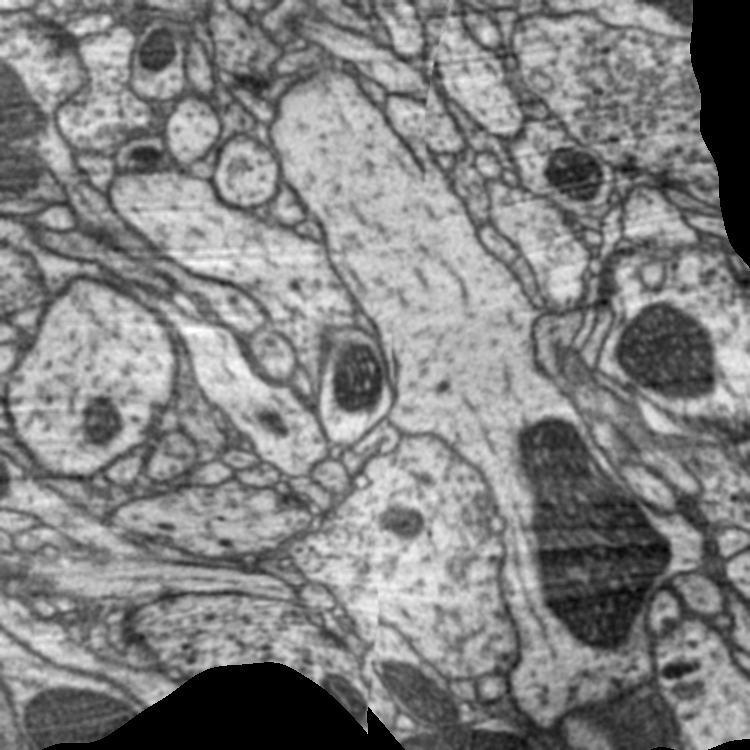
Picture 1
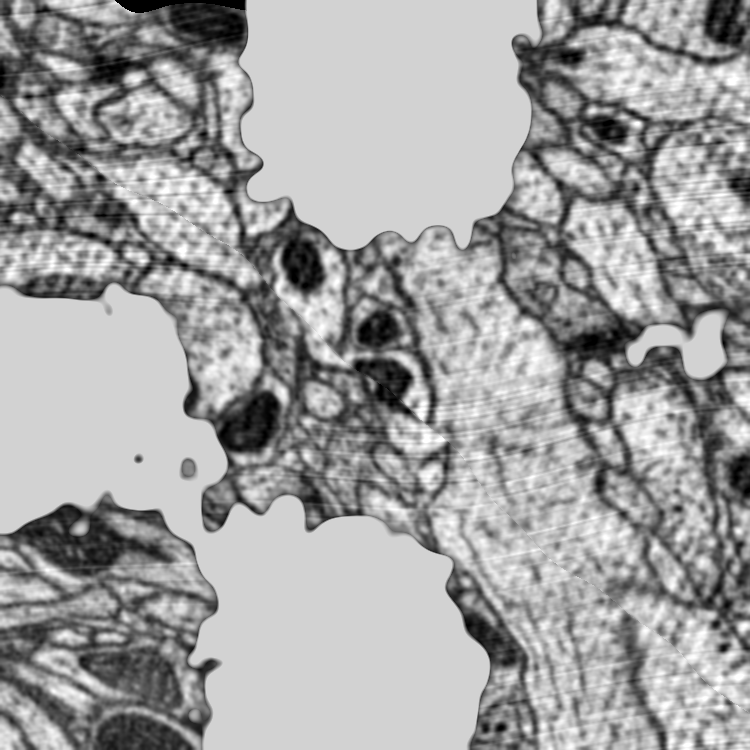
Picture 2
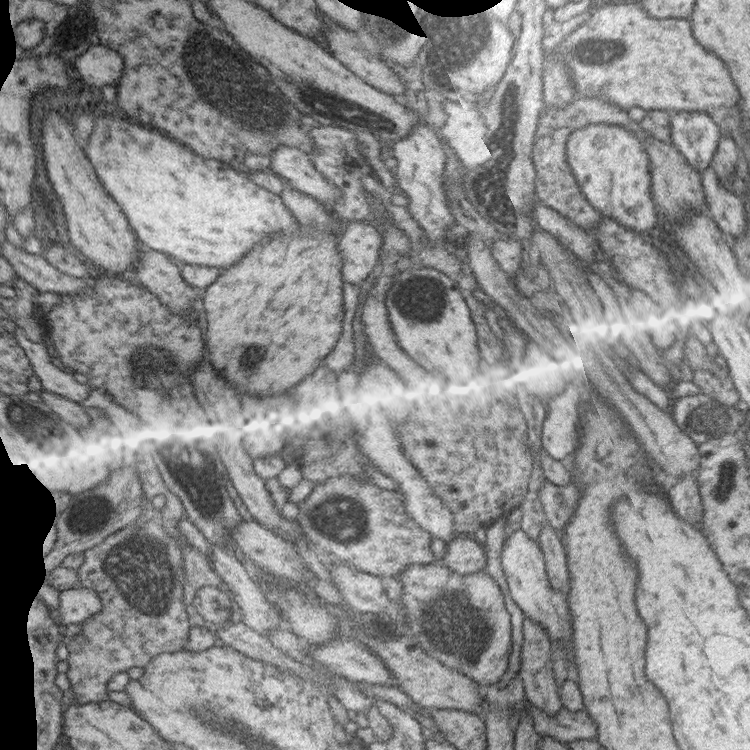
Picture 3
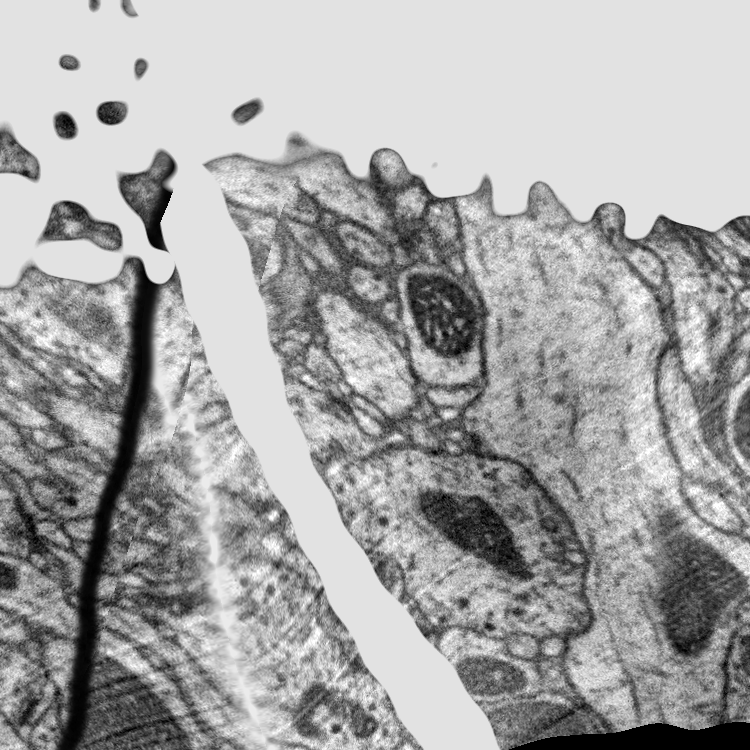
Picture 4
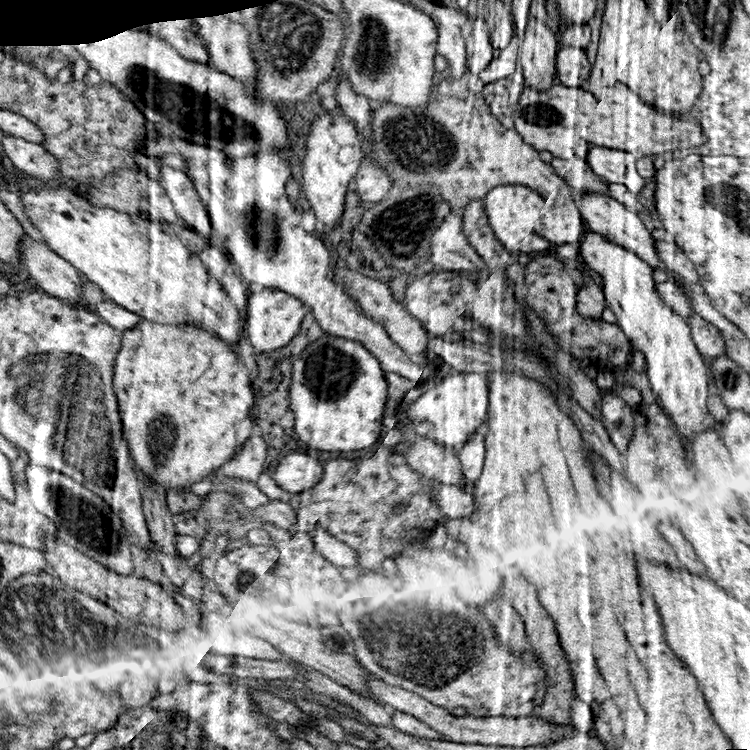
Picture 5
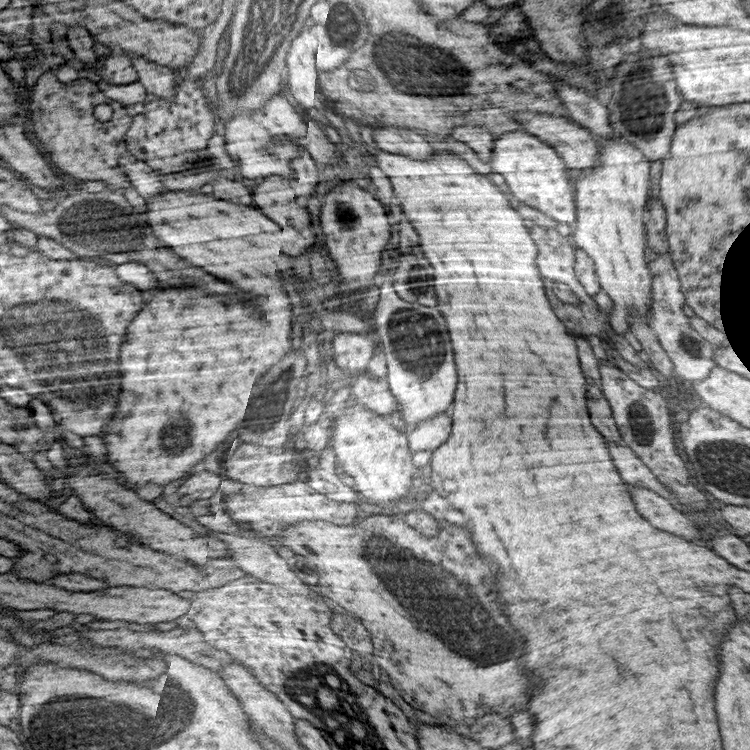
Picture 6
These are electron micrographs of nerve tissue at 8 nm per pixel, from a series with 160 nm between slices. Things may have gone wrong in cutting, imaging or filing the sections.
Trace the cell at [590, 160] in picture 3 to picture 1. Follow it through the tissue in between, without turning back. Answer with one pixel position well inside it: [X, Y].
[436, 126]

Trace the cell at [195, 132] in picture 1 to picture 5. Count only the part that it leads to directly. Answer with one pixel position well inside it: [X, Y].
[273, 321]

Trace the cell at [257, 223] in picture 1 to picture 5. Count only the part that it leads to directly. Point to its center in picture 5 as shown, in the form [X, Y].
[146, 268]

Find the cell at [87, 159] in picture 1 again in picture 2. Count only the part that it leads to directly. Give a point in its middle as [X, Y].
[77, 100]

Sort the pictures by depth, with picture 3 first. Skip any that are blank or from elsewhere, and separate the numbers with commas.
3, 5, 2, 6, 4, 1

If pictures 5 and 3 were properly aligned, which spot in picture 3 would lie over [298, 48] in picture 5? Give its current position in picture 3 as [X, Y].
[399, 44]

